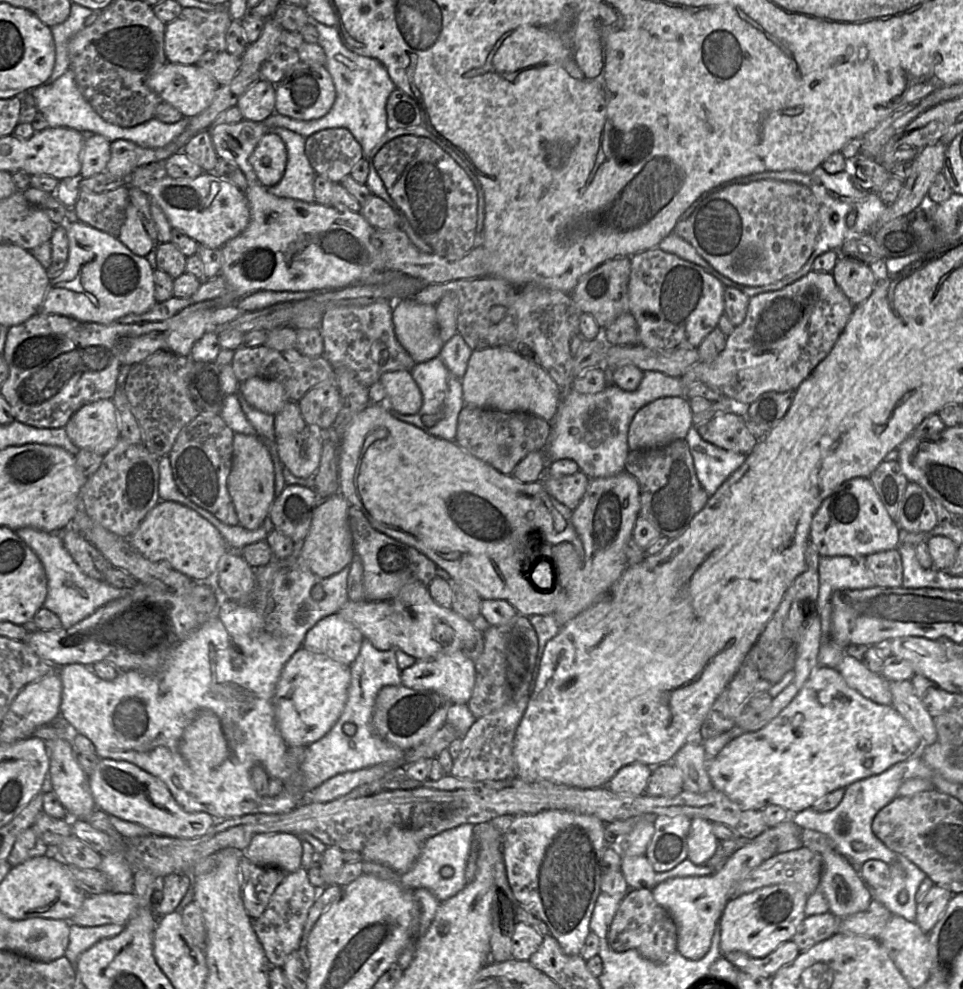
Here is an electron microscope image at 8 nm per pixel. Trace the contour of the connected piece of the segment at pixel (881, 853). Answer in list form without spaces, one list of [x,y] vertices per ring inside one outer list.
[[[882,842],[873,849],[866,848],[864,851],[855,851],[852,846],[851,852],[853,851],[857,853],[857,856],[860,856],[860,865],[864,864],[863,861],[876,859],[885,862],[889,866],[890,884],[873,889],[873,898],[882,903],[892,915],[901,916],[909,922],[916,922],[917,903],[915,896],[921,882],[927,878],[926,874],[905,856],[890,850]]]

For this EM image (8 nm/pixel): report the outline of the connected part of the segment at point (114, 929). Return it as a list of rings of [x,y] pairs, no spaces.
[[[69,923],[69,941],[65,957],[75,967],[83,952],[103,939],[115,937],[122,932],[123,928],[123,925],[117,924],[84,927]]]

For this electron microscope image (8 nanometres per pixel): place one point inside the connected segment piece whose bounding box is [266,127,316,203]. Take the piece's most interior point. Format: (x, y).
(297, 183)

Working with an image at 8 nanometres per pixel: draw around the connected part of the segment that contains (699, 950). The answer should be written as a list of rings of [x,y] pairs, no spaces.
[[[758,837],[748,840],[736,850],[714,873],[705,876],[677,877],[658,883],[652,894],[673,918],[677,926],[677,951],[687,959],[700,960],[709,951],[712,937],[728,901],[733,897],[735,887],[752,869],[776,854],[771,842],[760,842]]]

